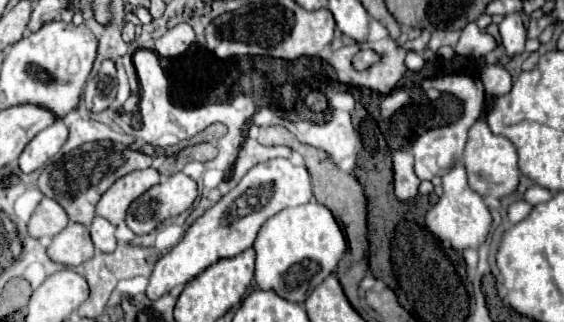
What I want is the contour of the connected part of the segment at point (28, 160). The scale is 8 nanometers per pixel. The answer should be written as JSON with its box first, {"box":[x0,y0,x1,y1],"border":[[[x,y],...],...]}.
{"box":[20,119,68,173],"border":[[[56,119],[52,125],[40,131],[22,151],[20,155],[22,173],[30,173],[44,167],[44,163],[60,151],[66,139],[68,139],[68,127],[64,125],[62,119]]]}

